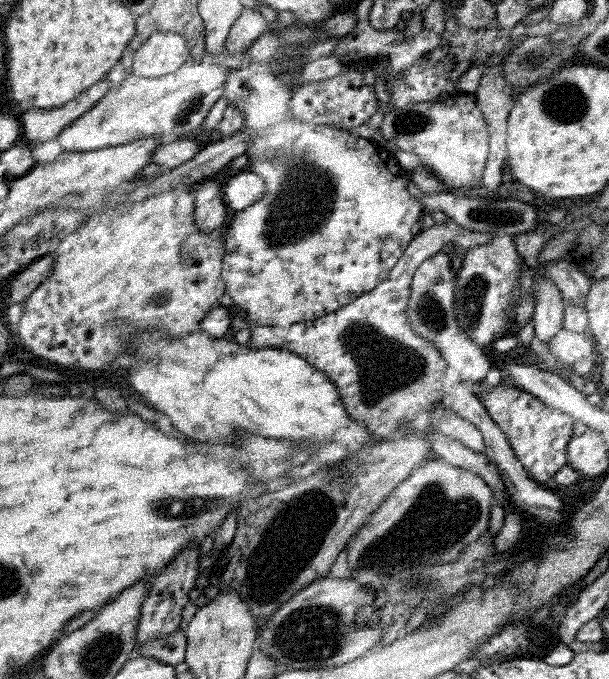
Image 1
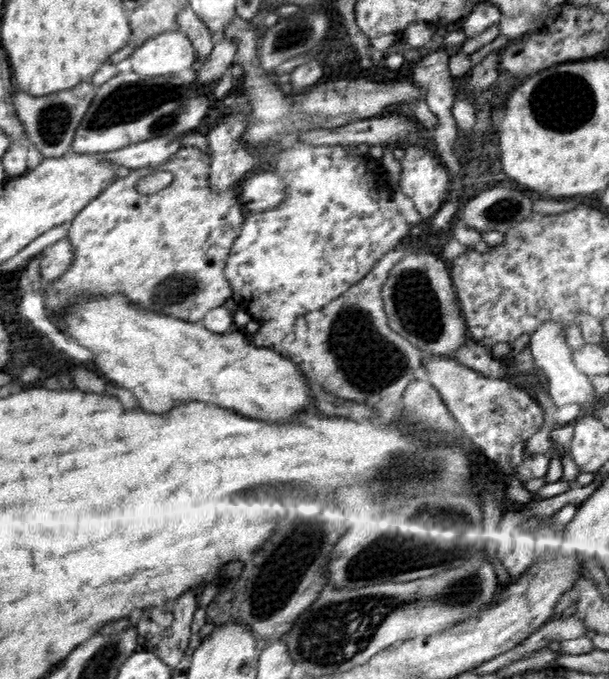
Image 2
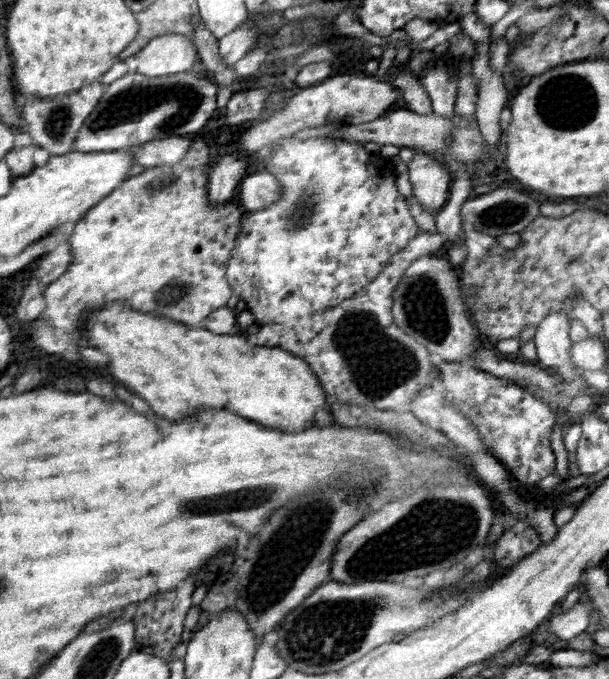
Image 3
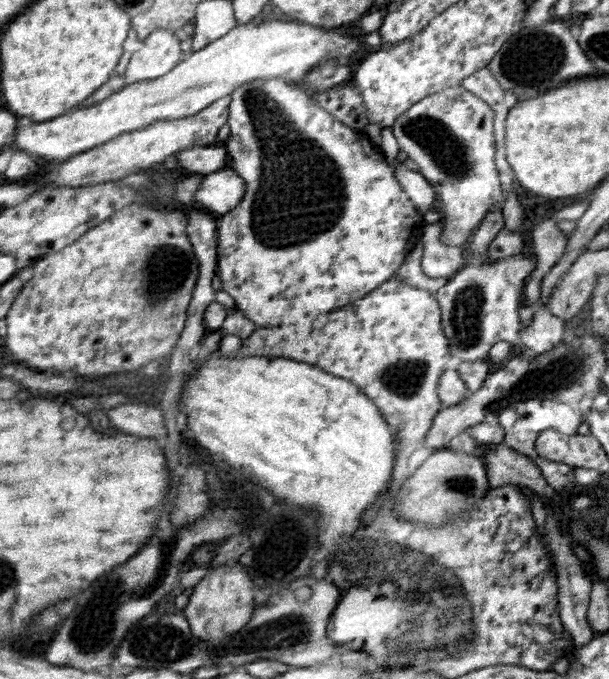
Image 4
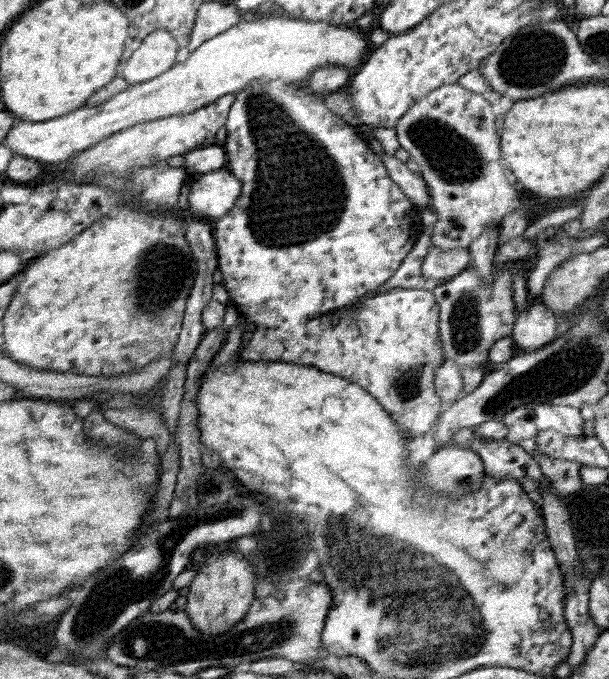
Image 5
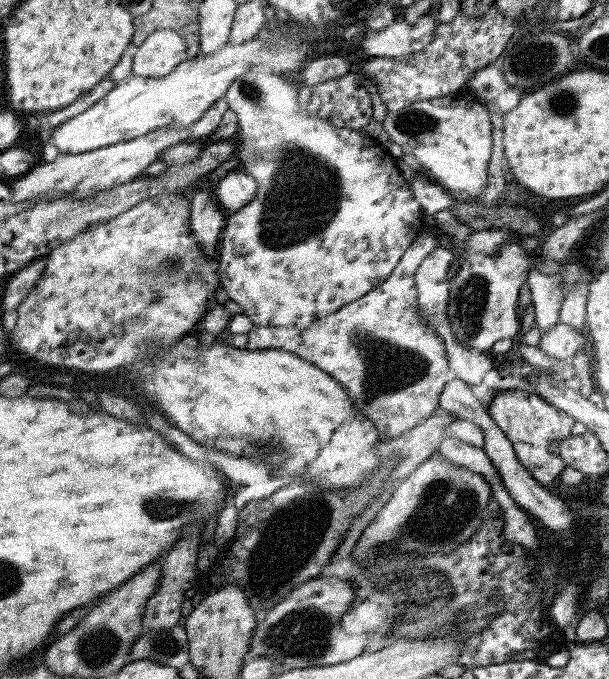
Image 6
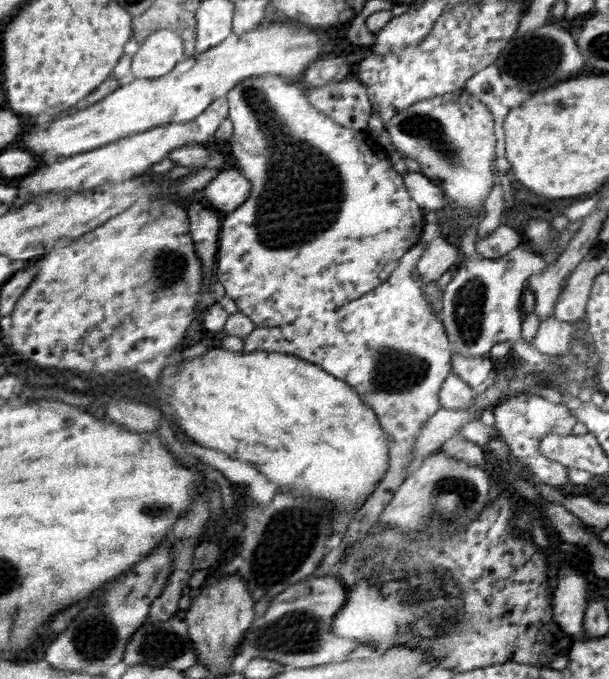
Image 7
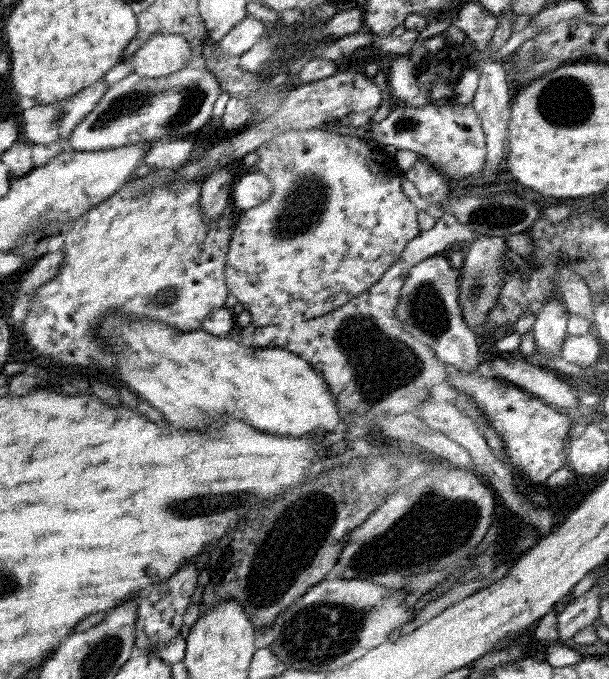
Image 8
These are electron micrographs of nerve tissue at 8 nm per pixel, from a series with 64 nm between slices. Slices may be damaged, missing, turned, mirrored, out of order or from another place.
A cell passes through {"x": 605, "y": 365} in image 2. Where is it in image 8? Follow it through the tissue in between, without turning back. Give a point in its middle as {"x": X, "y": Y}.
{"x": 581, "y": 350}

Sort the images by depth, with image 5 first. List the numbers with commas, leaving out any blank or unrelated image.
5, 4, 7, 6, 1, 8, 3, 2

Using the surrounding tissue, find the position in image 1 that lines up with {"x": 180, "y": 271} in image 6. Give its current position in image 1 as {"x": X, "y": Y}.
{"x": 180, "y": 271}

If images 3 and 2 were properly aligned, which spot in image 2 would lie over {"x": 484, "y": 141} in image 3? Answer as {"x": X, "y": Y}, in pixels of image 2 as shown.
{"x": 479, "y": 141}

